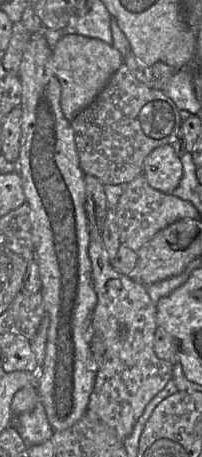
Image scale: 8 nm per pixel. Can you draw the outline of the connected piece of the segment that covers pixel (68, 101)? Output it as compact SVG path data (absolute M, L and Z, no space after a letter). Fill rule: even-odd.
M62 34L52 48L51 69L61 85L61 109L65 118L72 121L91 105L111 76L123 63L120 52L104 41L79 34Z

